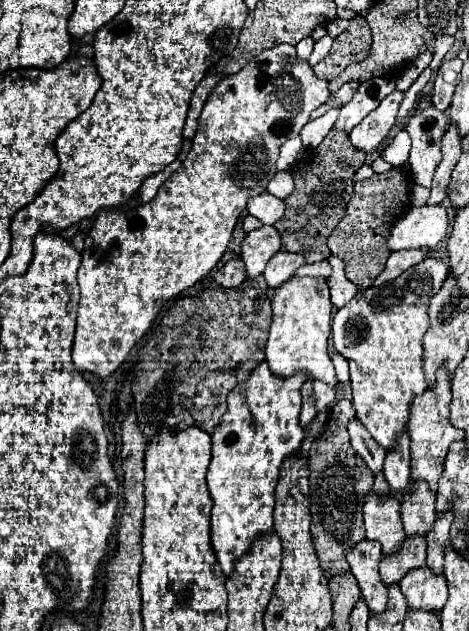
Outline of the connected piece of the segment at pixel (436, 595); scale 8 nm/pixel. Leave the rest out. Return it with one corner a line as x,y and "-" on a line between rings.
427,566
407,572
399,582
409,608
423,608
429,612
441,612
447,600
447,584
443,574
435,574

